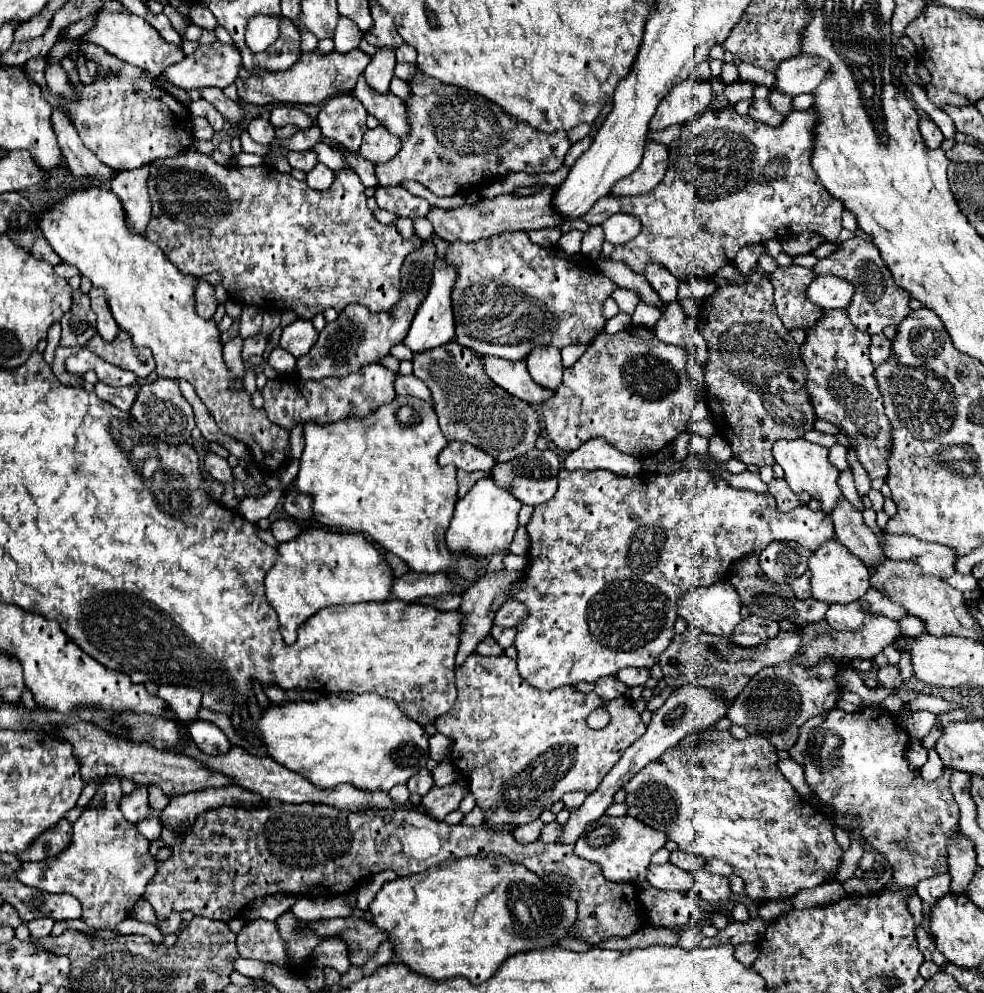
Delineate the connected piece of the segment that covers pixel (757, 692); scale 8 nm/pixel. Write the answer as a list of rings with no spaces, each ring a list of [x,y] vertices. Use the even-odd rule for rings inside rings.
[[[824,657],[812,667],[804,667],[798,661],[784,661],[780,665],[766,667],[748,681],[742,693],[734,699],[732,707],[728,707],[726,717],[734,725],[744,727],[750,735],[766,737],[776,749],[790,749],[806,719],[836,707],[840,689],[834,677],[838,669],[840,667],[834,657]]]

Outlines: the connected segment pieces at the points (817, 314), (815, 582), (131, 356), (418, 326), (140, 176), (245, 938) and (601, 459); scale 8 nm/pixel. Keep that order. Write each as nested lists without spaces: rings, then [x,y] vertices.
[[[790,265],[786,269],[778,267],[770,275],[770,281],[774,285],[776,313],[788,329],[808,329],[822,317],[822,309],[816,309],[816,305],[812,305],[804,297],[804,289],[808,287],[808,281],[812,281],[814,277],[816,275],[810,269],[798,265]]]
[[[836,539],[826,541],[808,561],[810,573],[812,573],[812,581],[810,581],[810,589],[812,589],[812,597],[818,601],[826,601],[830,605],[840,603],[852,603],[856,599],[860,599],[868,589],[868,567],[864,565],[864,561],[860,561],[856,555],[852,555],[848,549],[844,549],[844,545],[840,545]]]
[[[120,331],[114,341],[104,341],[96,335],[88,341],[88,349],[120,369],[134,371],[138,377],[148,377],[154,371],[152,353],[148,353],[148,349],[136,349],[126,331]]]
[[[440,265],[438,269],[434,269],[432,275],[432,283],[430,289],[426,293],[426,299],[422,301],[422,305],[416,311],[416,317],[412,321],[410,333],[404,339],[404,345],[408,349],[412,349],[414,353],[418,351],[426,351],[426,349],[434,349],[440,347],[444,343],[450,343],[454,339],[454,313],[452,313],[452,287],[458,279],[458,267],[456,265]]]
[[[148,165],[132,171],[118,171],[110,181],[110,189],[120,197],[130,233],[144,233],[150,221],[150,197],[148,197]]]
[[[248,921],[242,931],[236,933],[236,949],[240,957],[284,967],[284,941],[280,941],[276,923],[272,921]]]
[[[594,437],[590,441],[586,441],[584,445],[580,445],[576,451],[572,451],[566,461],[564,467],[568,471],[576,471],[576,469],[608,469],[616,475],[624,475],[624,477],[634,477],[638,473],[642,473],[642,461],[620,453],[616,447],[612,447],[604,437]]]

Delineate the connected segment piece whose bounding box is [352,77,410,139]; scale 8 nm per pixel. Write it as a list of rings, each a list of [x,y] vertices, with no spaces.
[[[360,77],[360,81],[356,83],[356,89],[352,93],[356,93],[356,97],[362,101],[366,111],[370,115],[374,115],[380,121],[380,125],[386,127],[392,135],[396,135],[398,139],[404,139],[410,135],[408,107],[400,97],[396,97],[394,93],[380,95],[380,93],[368,89],[364,77]]]

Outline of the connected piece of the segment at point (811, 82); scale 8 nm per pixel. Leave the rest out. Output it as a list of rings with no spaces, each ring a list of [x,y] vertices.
[[[796,55],[776,67],[776,87],[772,91],[788,97],[812,93],[812,89],[824,79],[824,73],[828,73],[828,65],[824,65],[820,57]]]

